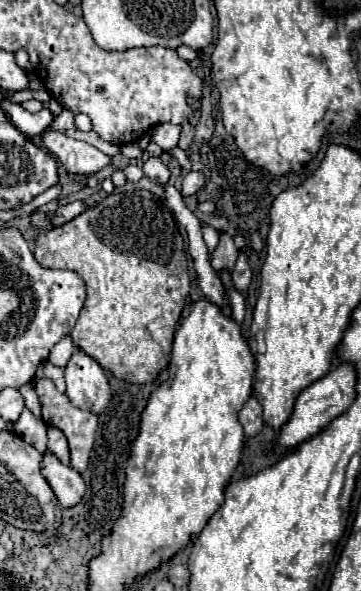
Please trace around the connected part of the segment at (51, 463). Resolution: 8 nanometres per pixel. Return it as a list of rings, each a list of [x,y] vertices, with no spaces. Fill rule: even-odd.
[[[47,453],[43,457],[41,471],[43,471],[43,477],[47,479],[47,483],[51,485],[53,493],[57,495],[63,509],[75,507],[75,503],[79,503],[83,499],[83,495],[87,491],[83,477],[75,469],[59,463],[59,459],[55,459],[55,455]]]

